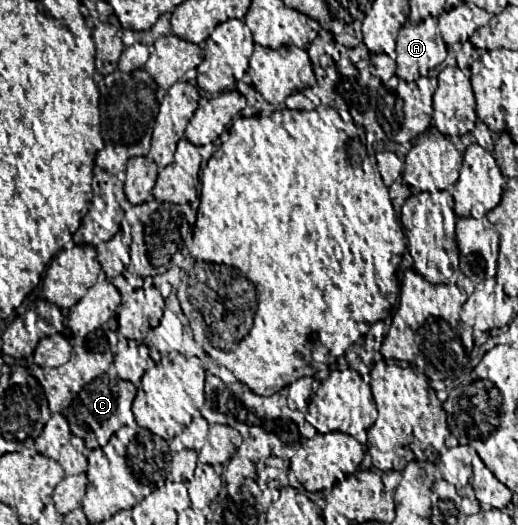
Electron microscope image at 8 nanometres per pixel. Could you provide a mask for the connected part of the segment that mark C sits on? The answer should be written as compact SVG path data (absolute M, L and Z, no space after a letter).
M100 374L96 380L88 382L76 396L72 396L72 402L66 412L70 432L84 440L84 446L88 450L104 446L120 426L134 426L134 416L130 410L134 396L136 388L130 382L114 378L110 374Z

